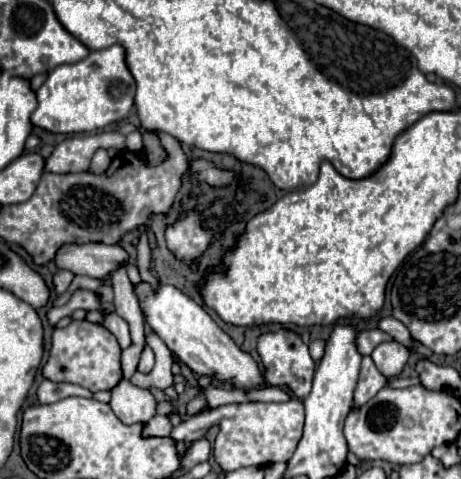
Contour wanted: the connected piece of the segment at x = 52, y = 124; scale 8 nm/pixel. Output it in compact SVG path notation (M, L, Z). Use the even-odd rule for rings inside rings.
M122 45L90 51L86 59L70 65L60 65L48 75L44 85L38 89L38 107L32 113L32 123L52 133L92 133L114 121L124 119L134 105L134 93L136 93L136 83L126 65L126 51Z

